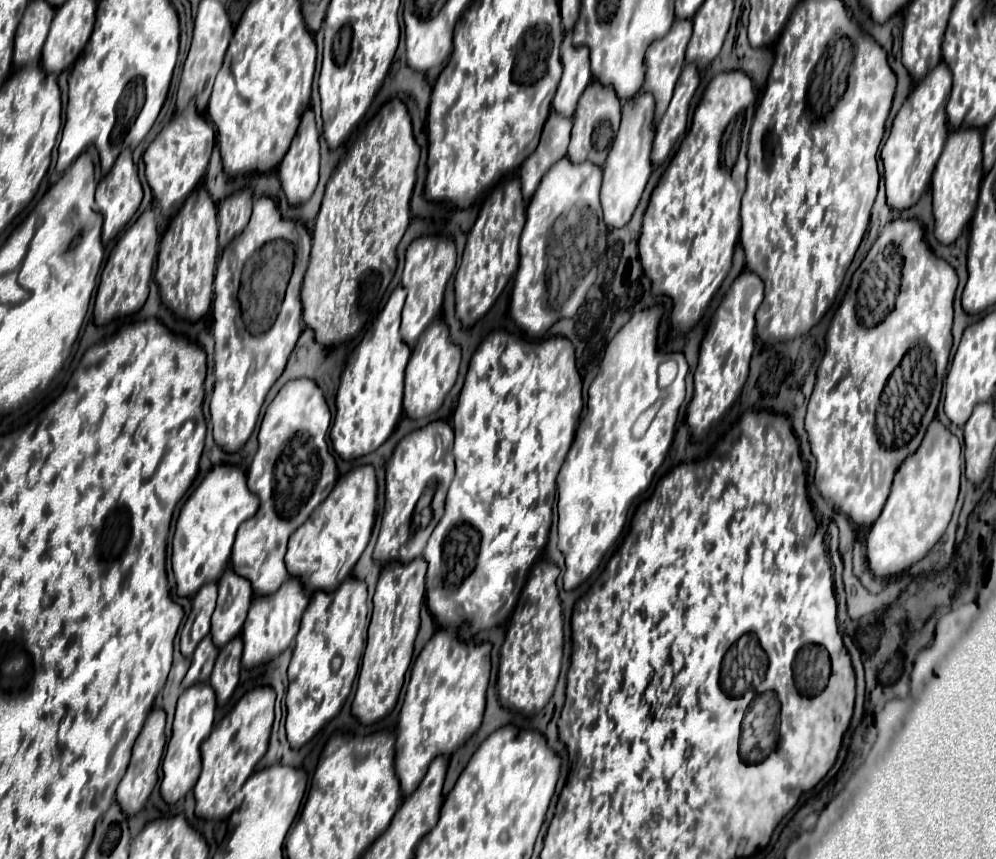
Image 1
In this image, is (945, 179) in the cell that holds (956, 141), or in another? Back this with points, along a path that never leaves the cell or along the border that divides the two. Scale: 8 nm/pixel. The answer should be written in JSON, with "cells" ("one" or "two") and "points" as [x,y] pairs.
{"cells":"one","points":[[953,160]]}

